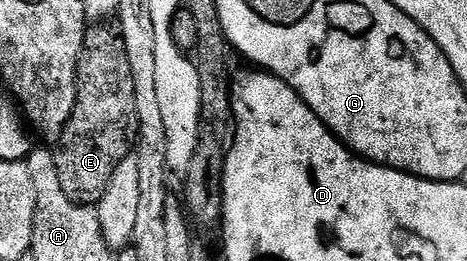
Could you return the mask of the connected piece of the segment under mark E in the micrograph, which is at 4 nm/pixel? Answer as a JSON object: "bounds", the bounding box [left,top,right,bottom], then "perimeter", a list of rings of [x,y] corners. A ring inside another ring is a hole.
{"bounds":[54,23,138,206],"perimeter":[[[98,23],[87,28],[86,38],[78,60],[78,98],[74,104],[74,114],[56,142],[54,162],[60,175],[60,187],[68,199],[78,205],[97,206],[98,200],[108,191],[112,174],[120,167],[122,160],[131,156],[138,135],[136,115],[136,86],[132,83],[132,67],[128,63],[128,51],[124,51],[124,39],[117,28],[106,23]]]}

